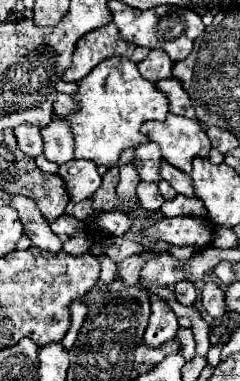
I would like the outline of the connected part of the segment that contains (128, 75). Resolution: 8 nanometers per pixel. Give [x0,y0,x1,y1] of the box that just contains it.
[65,56,169,168]

